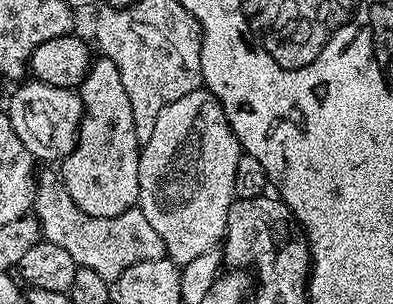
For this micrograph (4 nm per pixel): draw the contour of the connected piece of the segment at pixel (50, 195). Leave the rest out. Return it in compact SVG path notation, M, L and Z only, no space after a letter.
M55 170L39 172L34 214L40 223L41 236L47 242L66 249L66 253L70 253L70 257L74 257L77 267L94 269L94 273L98 273L98 277L109 281L119 279L122 273L126 273L126 269L130 269L130 265L138 265L138 261L154 261L165 258L166 255L162 237L158 237L158 233L154 233L150 221L146 221L146 213L142 213L139 206L131 207L126 213L118 213L118 217L90 217L90 213L82 213L82 209L78 209L78 205L74 205L74 197L70 197L70 193L64 188L64 184L58 178Z

